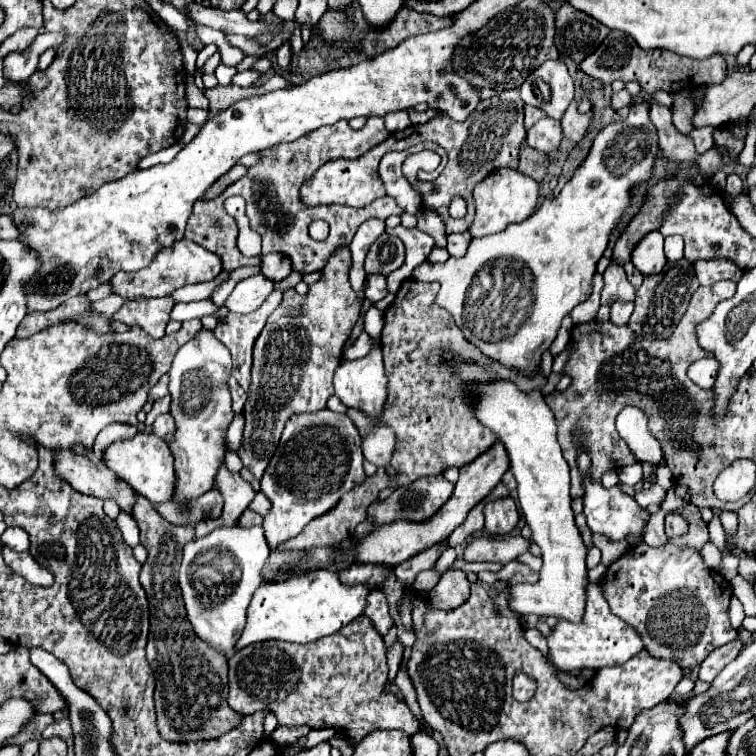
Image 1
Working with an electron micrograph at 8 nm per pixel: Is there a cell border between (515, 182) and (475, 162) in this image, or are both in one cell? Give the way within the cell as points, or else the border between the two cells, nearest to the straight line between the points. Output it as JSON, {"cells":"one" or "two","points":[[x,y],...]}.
{"cells":"two","points":[[475,206],[472,192],[478,182],[481,182],[492,172],[504,166],[511,166],[513,169],[517,169]]}

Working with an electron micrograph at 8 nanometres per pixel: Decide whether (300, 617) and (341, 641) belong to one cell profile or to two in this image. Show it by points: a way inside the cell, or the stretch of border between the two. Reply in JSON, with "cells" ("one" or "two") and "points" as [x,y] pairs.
{"cells":"two","points":[[253,645],[265,641],[286,641],[301,645],[309,644],[320,640],[320,638],[335,634],[338,630],[343,629],[344,626],[363,616]]}

